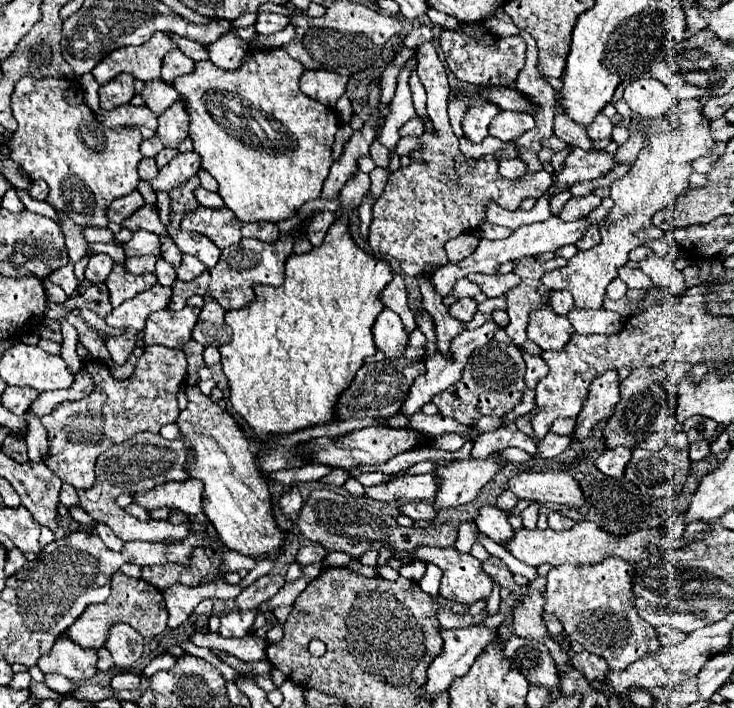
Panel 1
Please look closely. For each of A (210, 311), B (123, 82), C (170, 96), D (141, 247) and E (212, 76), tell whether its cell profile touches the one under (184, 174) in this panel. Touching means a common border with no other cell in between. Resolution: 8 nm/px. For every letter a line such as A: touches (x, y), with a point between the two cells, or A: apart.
A: apart
B: apart
C: apart
D: apart
E: touches (200, 158)

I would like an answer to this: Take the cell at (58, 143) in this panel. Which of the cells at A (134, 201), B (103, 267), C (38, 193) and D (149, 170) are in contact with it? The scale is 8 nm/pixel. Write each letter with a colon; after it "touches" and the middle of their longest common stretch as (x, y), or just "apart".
A: touches (113, 201)
B: apart
C: touches (45, 182)
D: touches (137, 169)

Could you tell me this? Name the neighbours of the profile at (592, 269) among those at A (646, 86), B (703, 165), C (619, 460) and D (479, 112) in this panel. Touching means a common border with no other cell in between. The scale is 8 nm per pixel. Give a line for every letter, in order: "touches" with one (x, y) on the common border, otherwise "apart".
A: touches (671, 108)
B: touches (695, 159)
C: apart
D: apart

